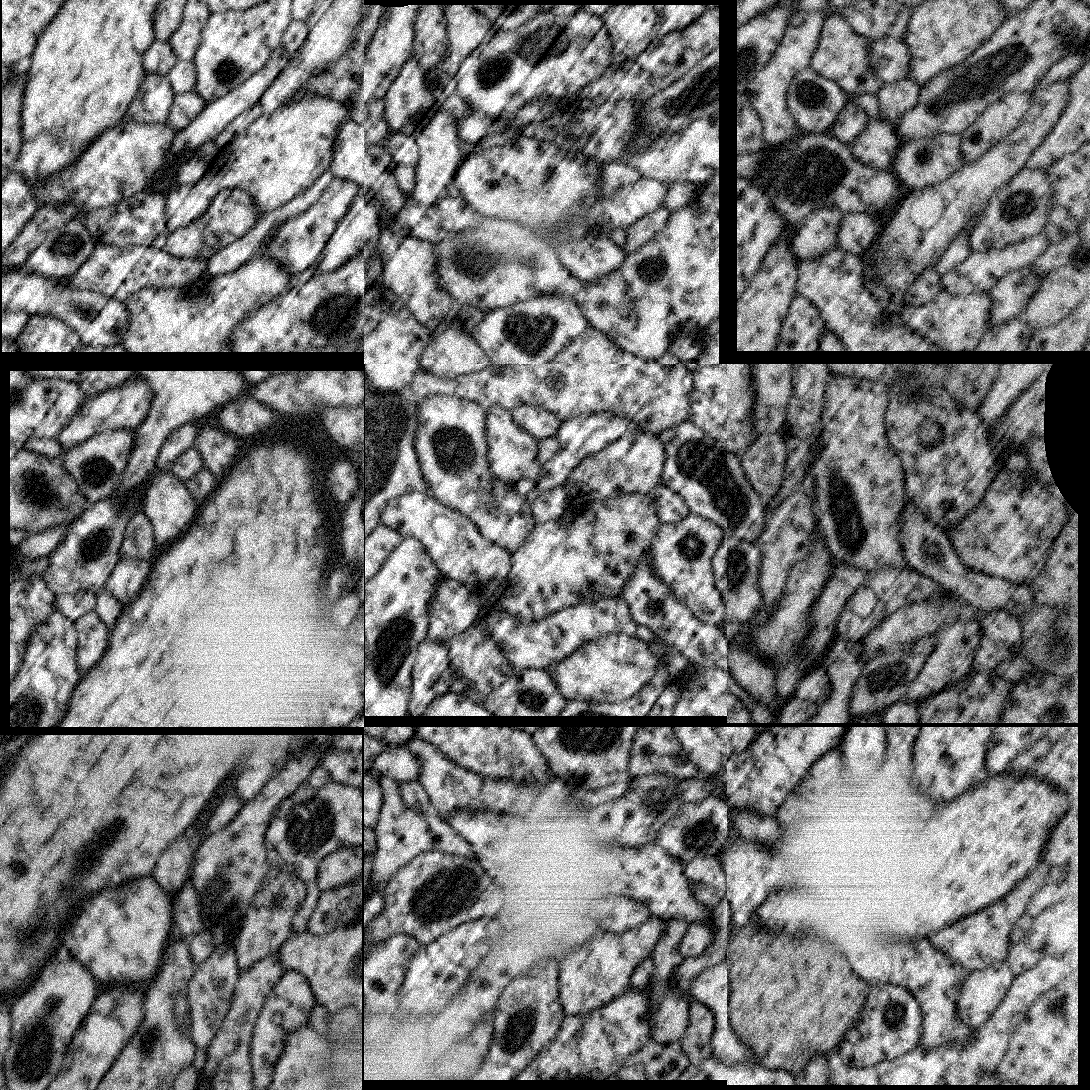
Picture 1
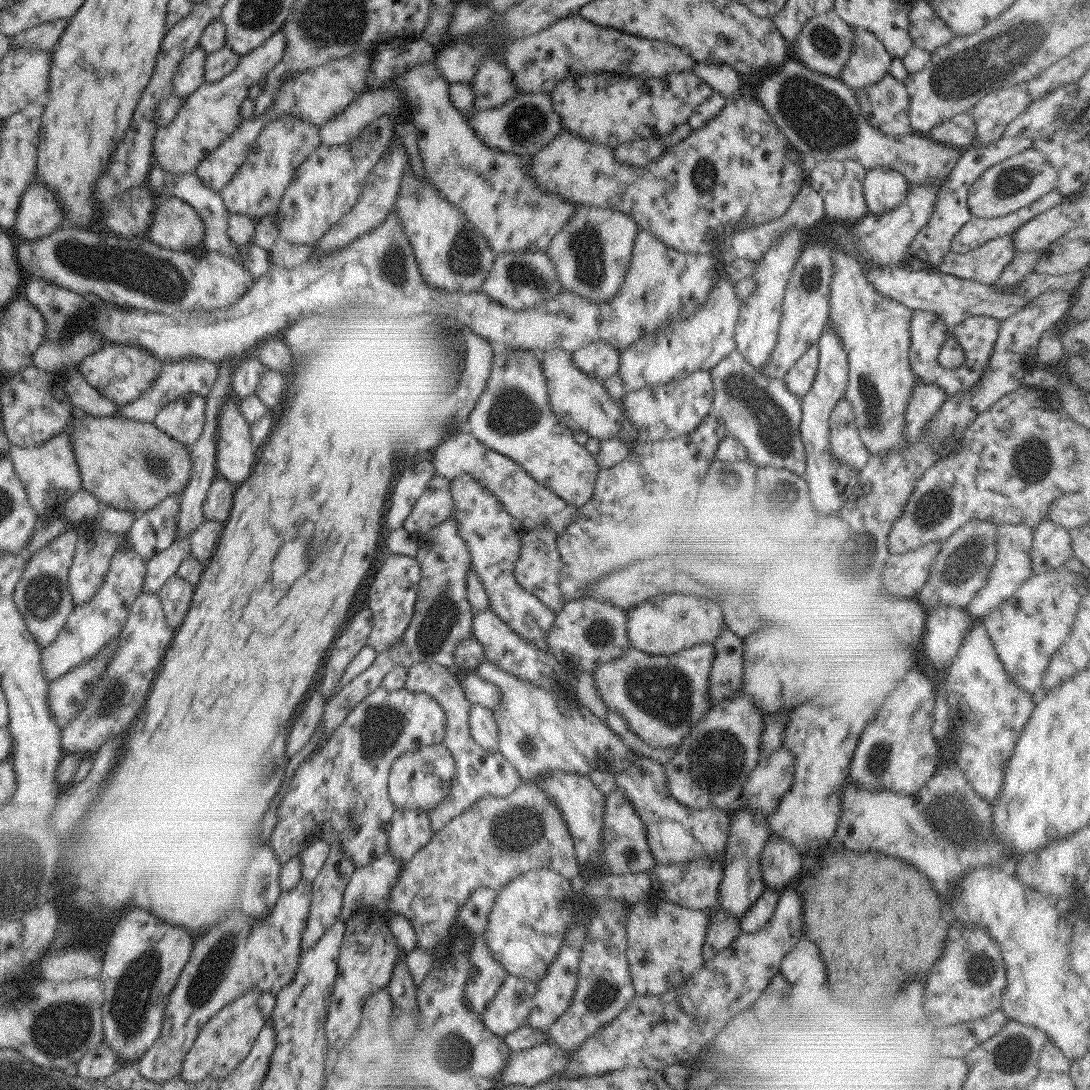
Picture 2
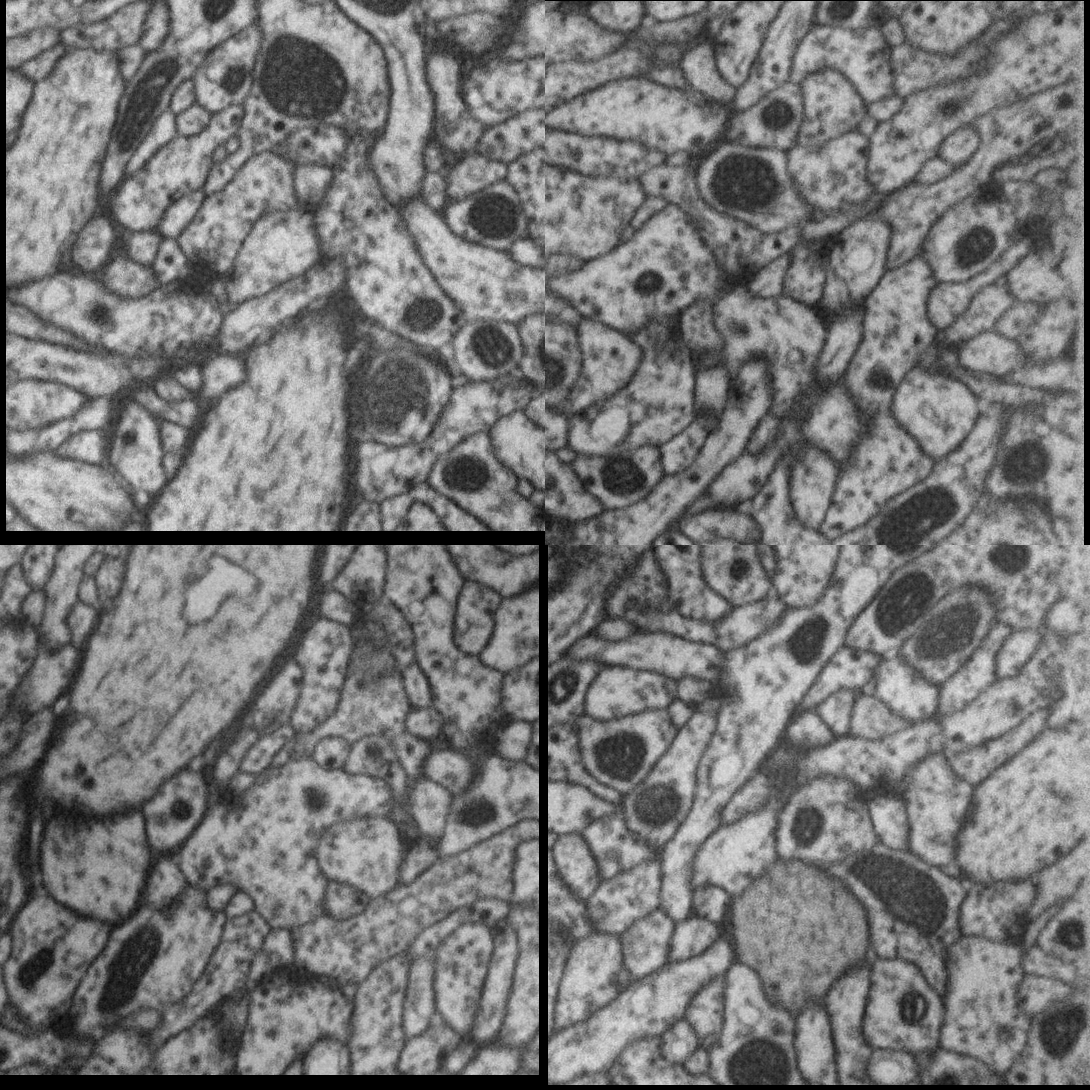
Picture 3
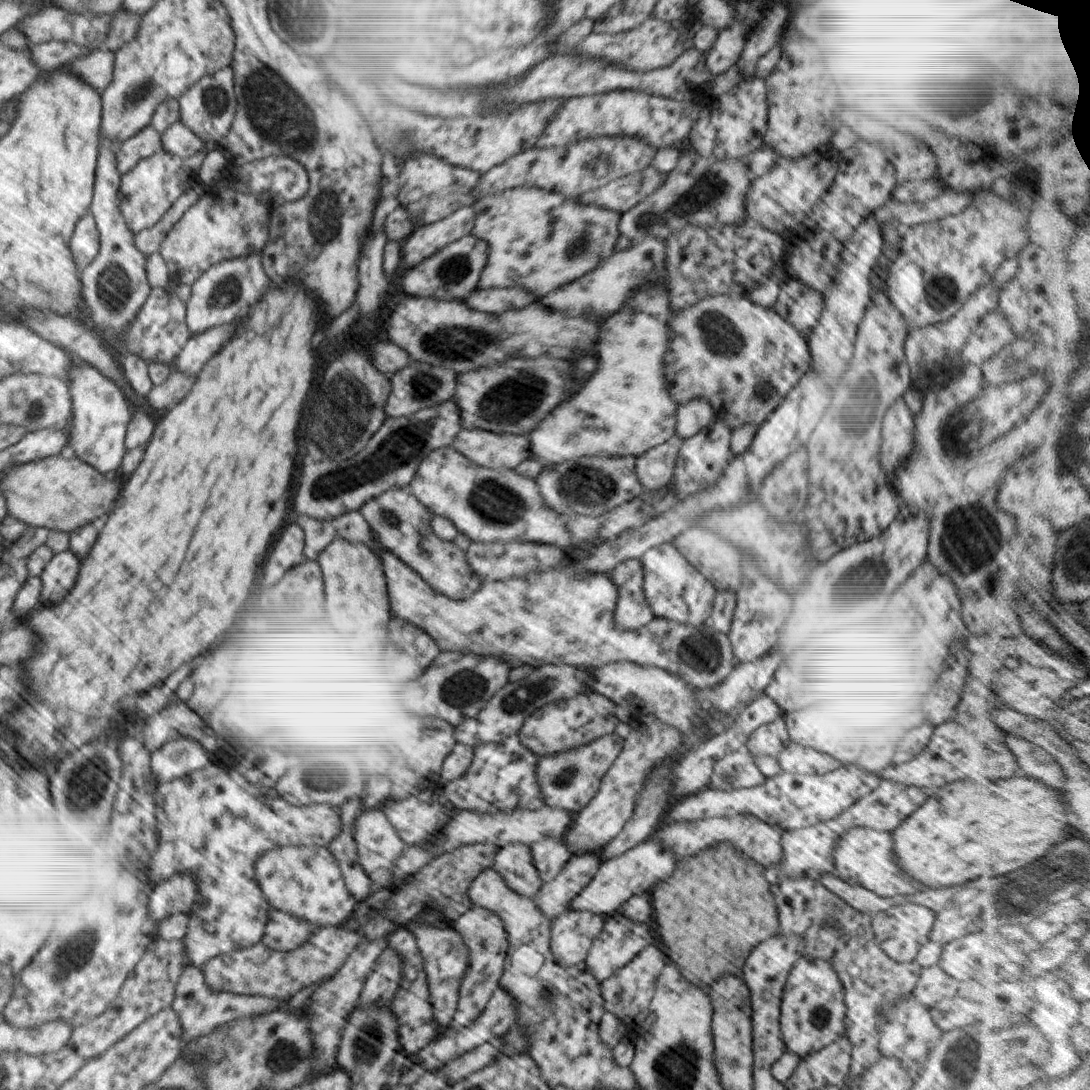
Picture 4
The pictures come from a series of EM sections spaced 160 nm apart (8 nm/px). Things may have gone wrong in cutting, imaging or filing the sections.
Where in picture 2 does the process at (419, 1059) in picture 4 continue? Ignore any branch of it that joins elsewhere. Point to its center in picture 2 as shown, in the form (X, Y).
(664, 943)

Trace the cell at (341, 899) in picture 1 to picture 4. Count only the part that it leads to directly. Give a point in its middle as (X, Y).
(284, 933)

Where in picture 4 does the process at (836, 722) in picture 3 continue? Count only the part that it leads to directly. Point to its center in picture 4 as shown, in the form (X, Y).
(770, 740)

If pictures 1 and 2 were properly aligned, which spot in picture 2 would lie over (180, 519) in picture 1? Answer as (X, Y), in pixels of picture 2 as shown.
(255, 467)

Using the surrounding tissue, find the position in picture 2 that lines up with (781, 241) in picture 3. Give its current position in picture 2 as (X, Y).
(823, 168)

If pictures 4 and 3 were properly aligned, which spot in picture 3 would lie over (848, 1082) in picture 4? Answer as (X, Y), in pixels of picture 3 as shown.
(951, 1076)

